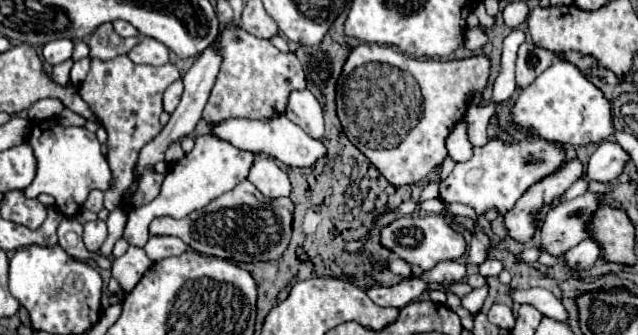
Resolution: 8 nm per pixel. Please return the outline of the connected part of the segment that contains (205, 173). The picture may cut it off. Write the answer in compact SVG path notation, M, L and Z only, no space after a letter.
M204 135L204 137L196 137L196 145L194 149L180 159L178 163L172 165L172 171L166 175L160 195L138 207L132 209L128 213L128 223L124 229L124 239L128 241L128 245L136 245L136 247L144 247L150 233L148 233L148 225L162 215L176 215L176 219L182 219L186 215L190 215L196 209L202 209L204 205L208 205L210 201L214 201L216 197L220 197L222 193L234 189L240 181L244 181L248 177L250 165L254 161L252 153L246 153L242 149L236 149L234 145L230 145L228 141L222 141L214 135Z

